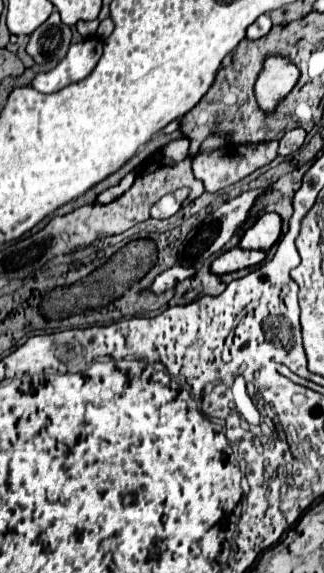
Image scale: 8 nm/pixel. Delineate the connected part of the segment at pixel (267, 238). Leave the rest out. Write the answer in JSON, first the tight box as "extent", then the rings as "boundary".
{"extent":[239,214,281,252],"boundary":[[[265,214],[259,218],[239,240],[239,248],[243,250],[263,250],[267,252],[281,234],[281,220],[275,214]]]}

